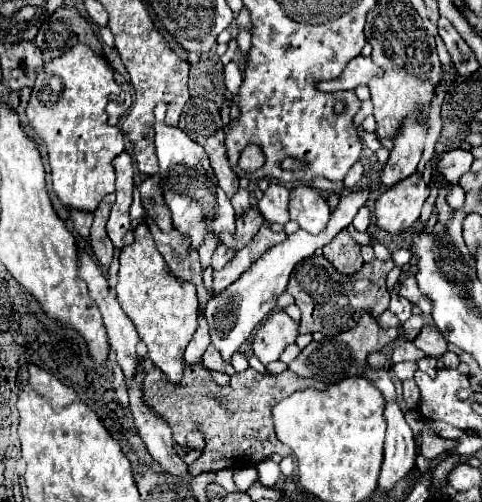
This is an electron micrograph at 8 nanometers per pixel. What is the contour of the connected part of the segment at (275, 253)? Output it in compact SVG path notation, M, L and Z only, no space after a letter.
M363 186L363 188L357 188L349 194L343 194L339 198L339 204L337 208L331 212L331 220L327 224L327 228L323 232L319 232L317 236L309 234L309 232L303 232L301 228L287 236L285 242L279 242L275 246L271 246L259 260L255 260L251 264L251 268L247 272L243 272L233 284L229 284L221 294L217 294L205 308L205 318L211 326L211 344L221 350L221 356L225 362L231 360L231 354L239 350L239 346L251 336L253 328L275 308L275 300L279 294L285 292L287 288L287 282L289 282L289 276L295 268L295 264L307 256L311 256L317 248L323 248L325 244L329 244L333 240L333 236L347 228L355 214L359 212L361 206L365 206L367 198L371 194L371 188L369 186Z

